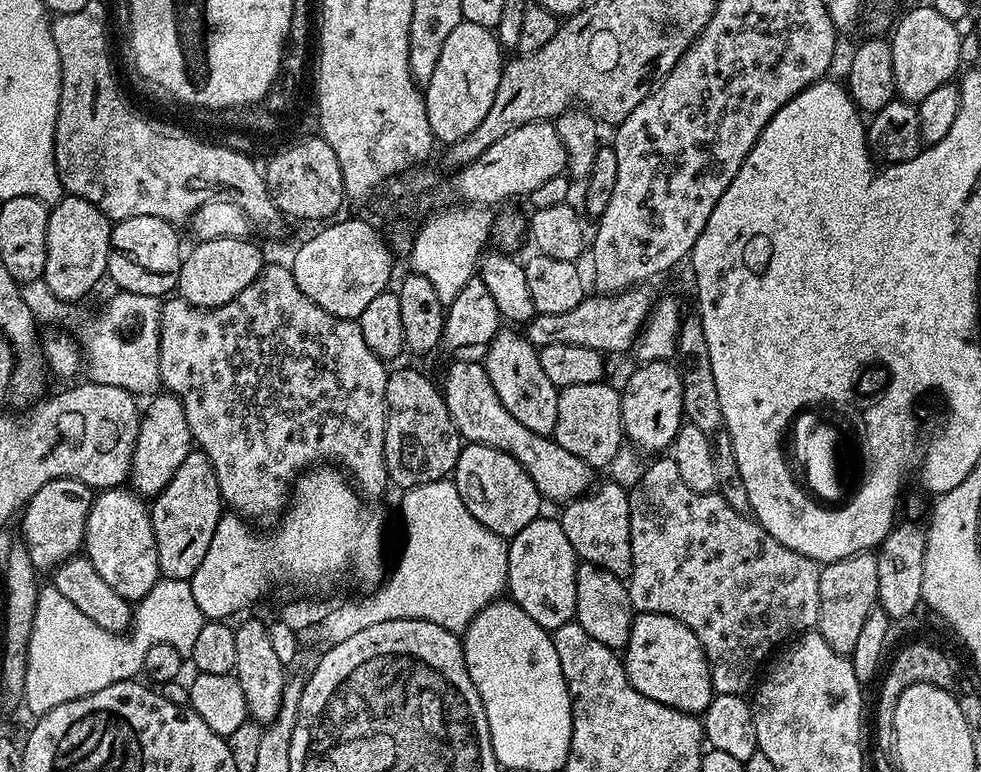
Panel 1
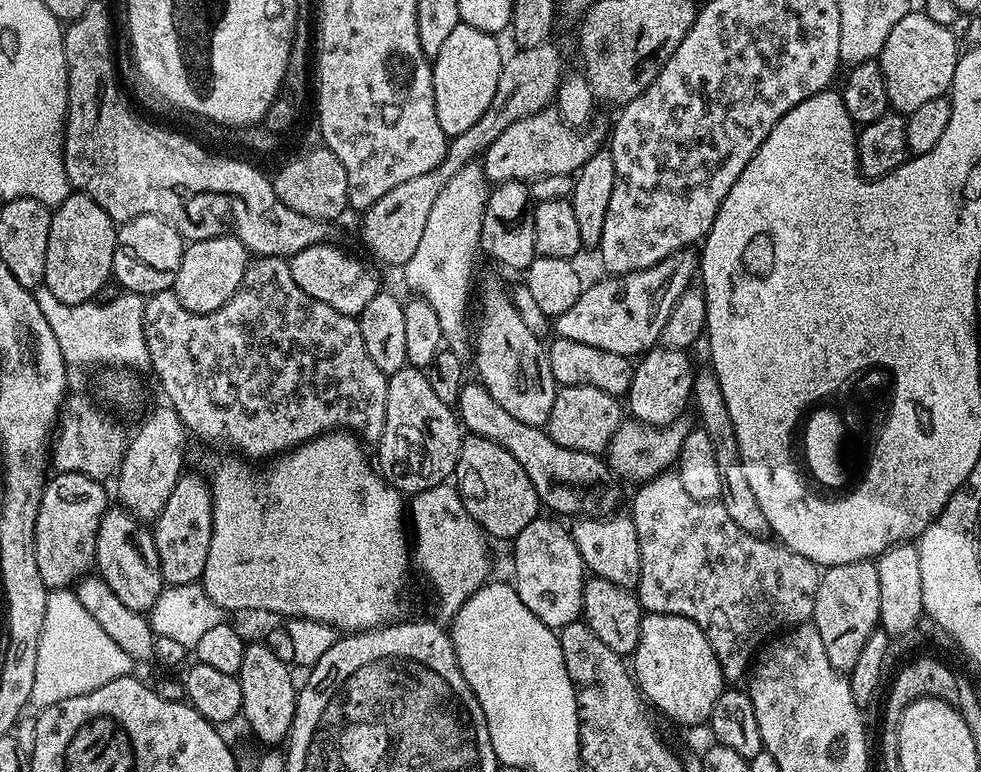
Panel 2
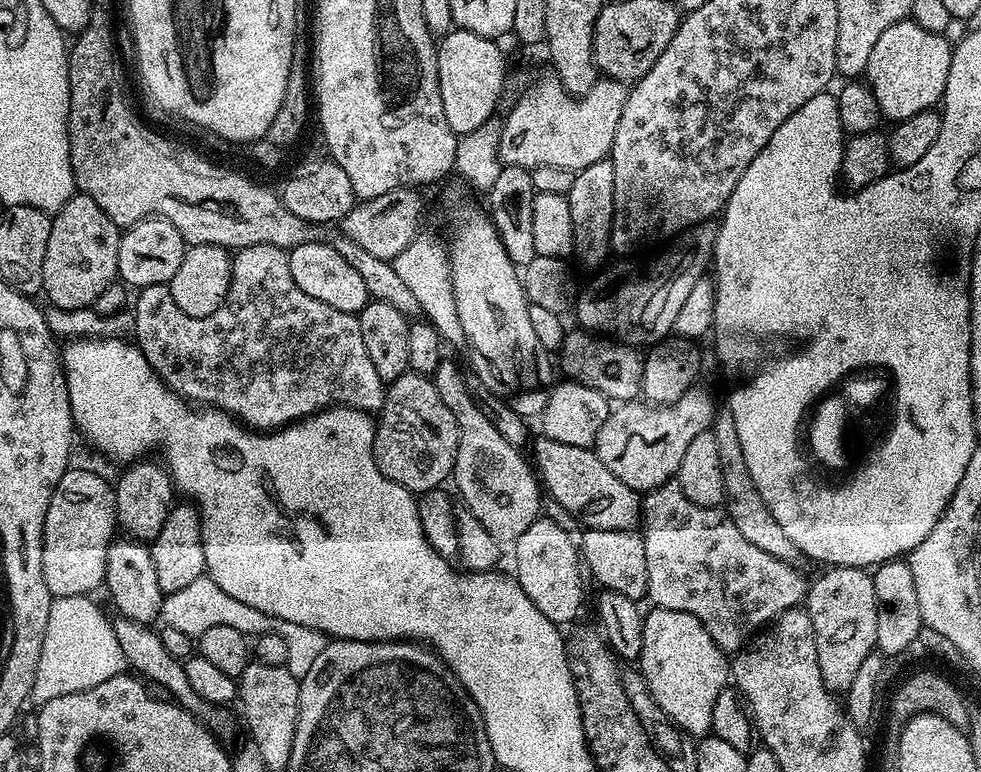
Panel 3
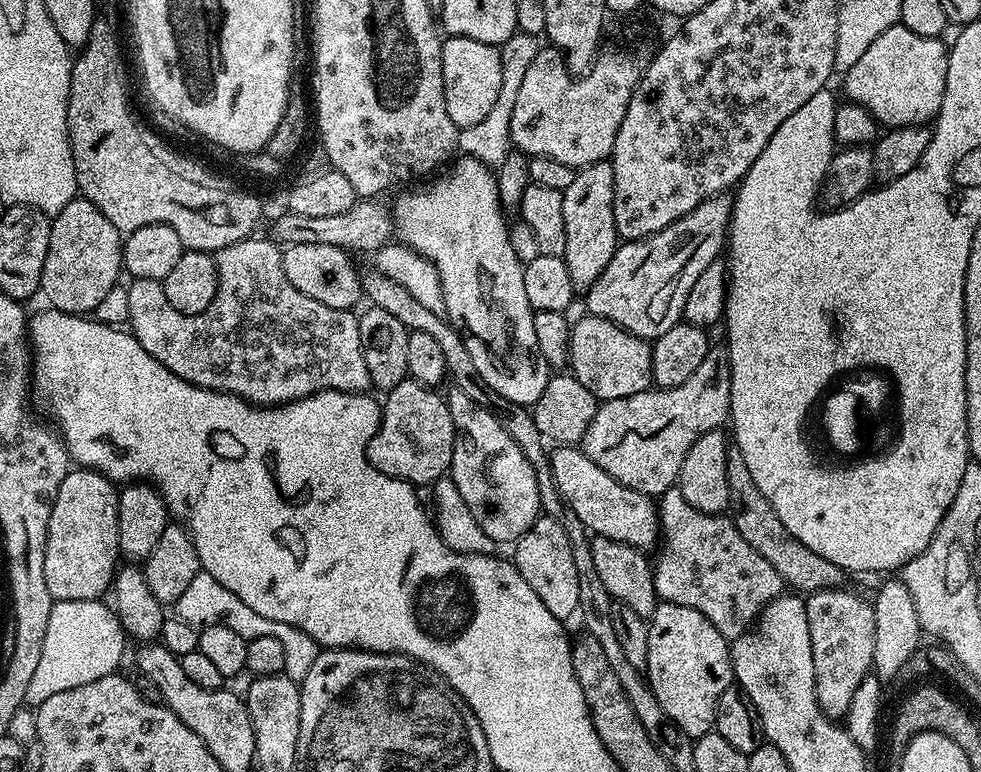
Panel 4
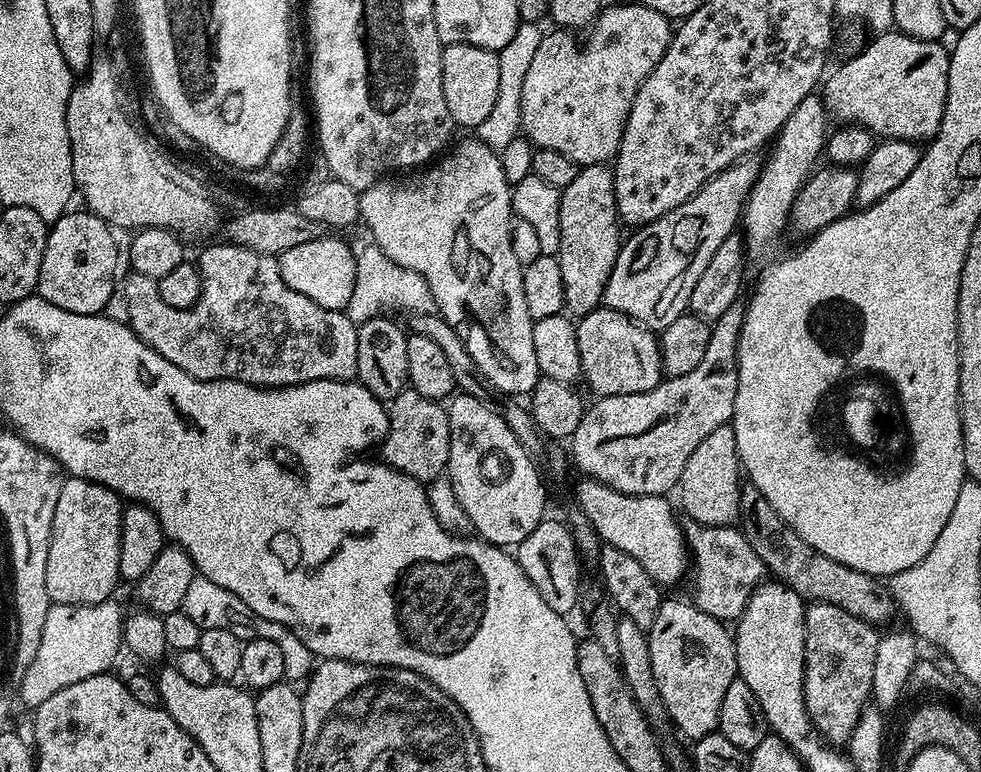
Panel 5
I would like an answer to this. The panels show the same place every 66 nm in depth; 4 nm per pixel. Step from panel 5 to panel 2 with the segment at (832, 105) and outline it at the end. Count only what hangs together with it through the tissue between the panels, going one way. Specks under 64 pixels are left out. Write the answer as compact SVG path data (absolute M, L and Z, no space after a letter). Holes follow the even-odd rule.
M911 10L892 30L889 37L886 38L885 44L878 57L878 63L884 81L886 82L886 94L888 95L888 103L891 111L897 114L907 114L918 110L918 106L931 100L939 100L949 95L952 87L952 79L954 78L954 66L960 60L961 49L956 48L956 40L958 44L958 36L952 28L946 26L938 26L938 22L925 14L922 10Z

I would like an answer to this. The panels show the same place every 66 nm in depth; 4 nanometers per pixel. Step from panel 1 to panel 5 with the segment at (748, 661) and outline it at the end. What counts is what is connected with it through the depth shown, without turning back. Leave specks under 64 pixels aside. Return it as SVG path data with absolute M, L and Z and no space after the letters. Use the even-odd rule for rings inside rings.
M688 520L683 525L684 541L690 553L690 581L696 607L715 620L735 622L746 610L752 591L765 579L766 569L762 558L754 554L739 527L711 528Z

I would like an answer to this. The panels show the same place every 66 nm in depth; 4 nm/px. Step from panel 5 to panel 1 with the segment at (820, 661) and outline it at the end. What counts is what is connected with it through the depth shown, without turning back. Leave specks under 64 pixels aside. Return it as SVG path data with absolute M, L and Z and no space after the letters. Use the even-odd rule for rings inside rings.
M859 552L833 564L821 567L818 582L820 605L818 606L818 622L816 628L826 638L826 646L839 656L851 657L854 645L866 622L866 614L878 604L878 562L876 552Z

